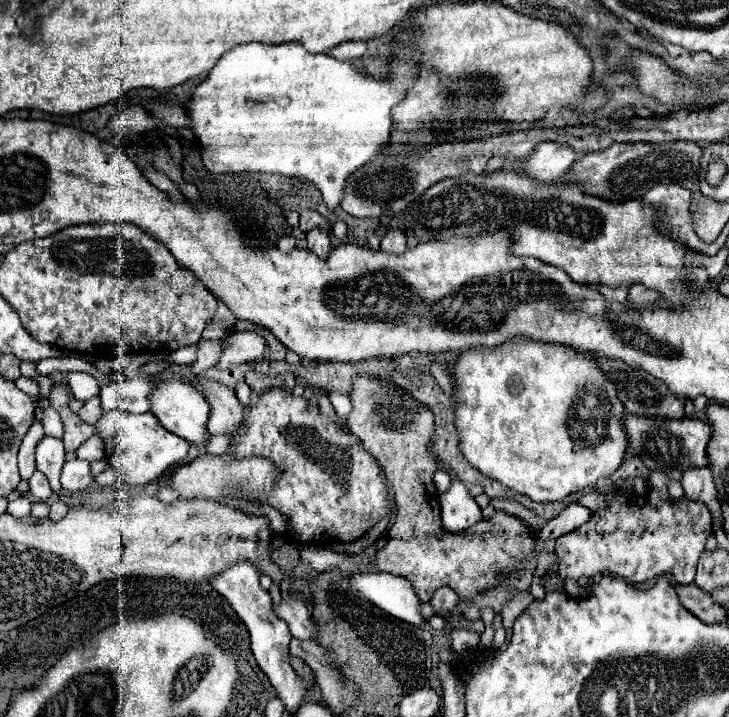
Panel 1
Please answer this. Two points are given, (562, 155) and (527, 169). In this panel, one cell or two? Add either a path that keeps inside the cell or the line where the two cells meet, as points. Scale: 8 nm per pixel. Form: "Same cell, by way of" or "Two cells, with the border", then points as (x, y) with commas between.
Same cell, by way of (544, 164)

